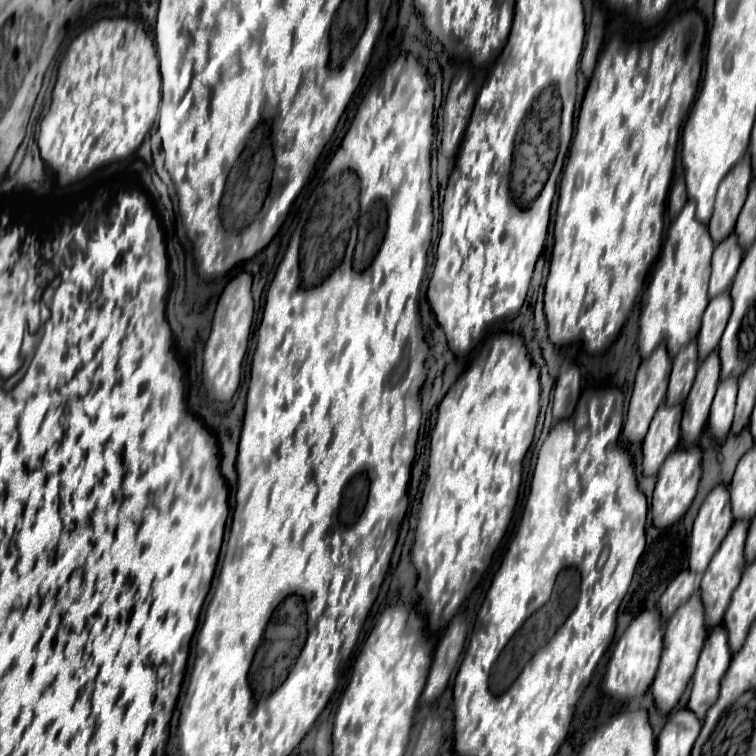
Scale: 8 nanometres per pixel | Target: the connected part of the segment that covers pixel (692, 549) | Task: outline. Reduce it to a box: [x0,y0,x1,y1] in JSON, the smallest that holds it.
[689,486,733,574]

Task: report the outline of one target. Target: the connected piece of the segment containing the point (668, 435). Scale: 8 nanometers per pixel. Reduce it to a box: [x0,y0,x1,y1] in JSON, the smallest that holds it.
[643,404,681,476]

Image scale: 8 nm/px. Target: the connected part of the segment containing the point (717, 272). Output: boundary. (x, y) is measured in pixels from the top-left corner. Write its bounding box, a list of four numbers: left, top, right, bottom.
[709,234,743,298]

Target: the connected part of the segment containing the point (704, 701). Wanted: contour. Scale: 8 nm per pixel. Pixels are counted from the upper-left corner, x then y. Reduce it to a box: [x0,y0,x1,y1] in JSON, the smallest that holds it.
[687,626,731,720]

